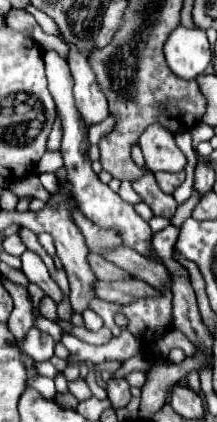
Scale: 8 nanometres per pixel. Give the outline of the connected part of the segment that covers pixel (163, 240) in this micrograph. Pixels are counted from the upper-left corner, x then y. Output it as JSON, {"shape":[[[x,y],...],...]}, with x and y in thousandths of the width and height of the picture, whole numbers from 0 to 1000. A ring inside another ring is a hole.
{"shape":[[[774,536],[774,540],[737,545],[737,550],[719,550],[710,564],[700,564],[700,583],[710,583],[728,611],[747,616],[747,626],[765,626],[765,635],[774,635],[783,645],[866,654],[857,635],[839,635],[839,630],[793,611],[793,583],[802,583],[802,573],[811,573],[820,550],[829,550],[829,545],[802,540],[802,536]]]}

